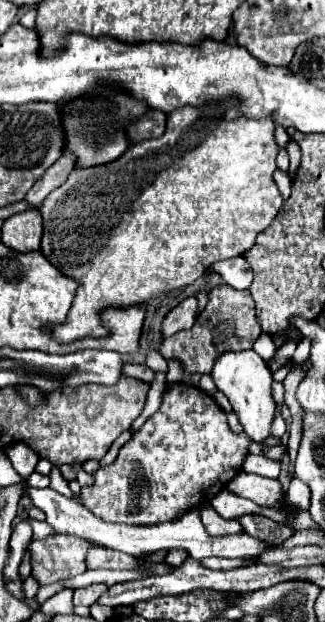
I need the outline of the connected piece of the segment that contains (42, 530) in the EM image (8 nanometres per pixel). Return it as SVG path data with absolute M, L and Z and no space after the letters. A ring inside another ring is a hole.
M28 518L26 520L30 526L32 526L32 530L34 530L34 538L38 540L38 538L46 538L46 536L50 536L50 534L54 534L54 530L46 524L46 522L40 522L40 520L32 520L32 518Z

